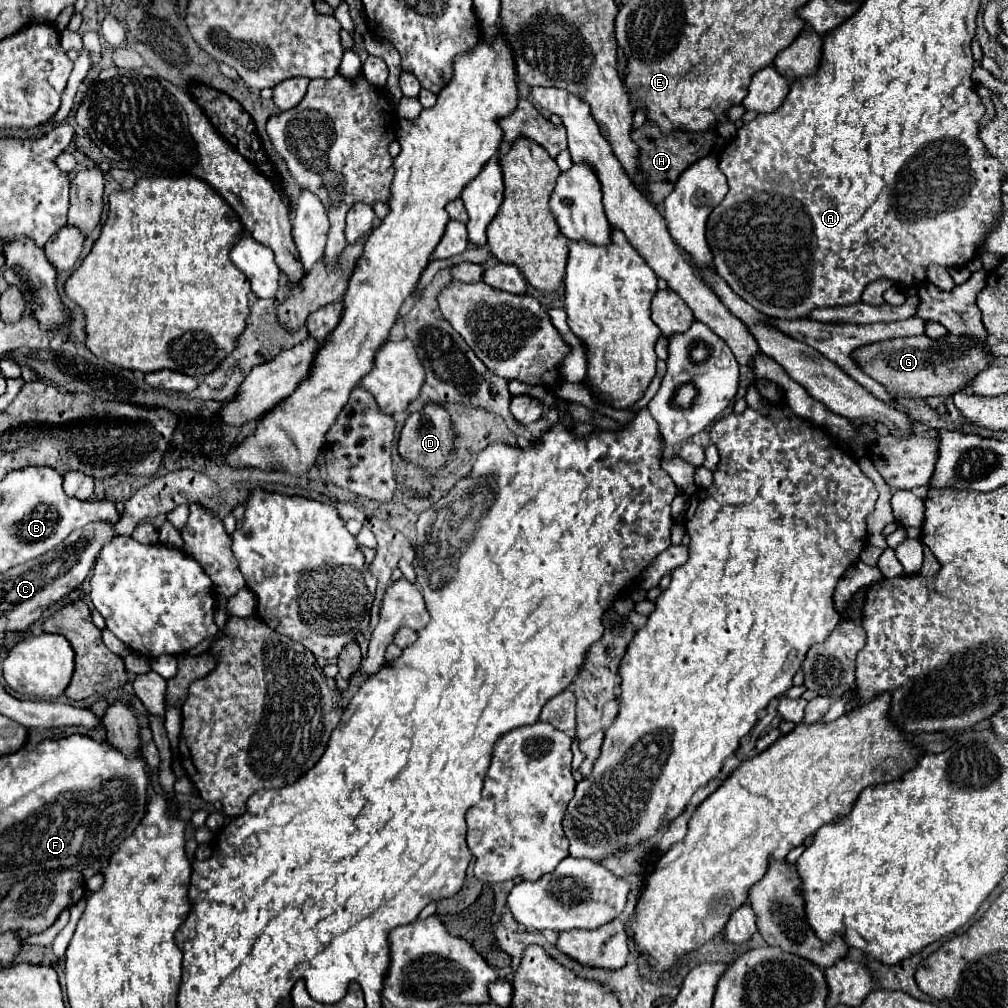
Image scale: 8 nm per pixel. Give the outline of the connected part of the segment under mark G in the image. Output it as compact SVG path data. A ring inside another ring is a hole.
M928 335L888 339L882 343L872 343L858 347L852 353L852 359L862 367L866 375L876 379L886 387L892 397L952 397L958 391L966 389L966 381L974 373L982 373L992 363L992 355L984 341L974 341L974 337L964 335L944 335L940 339L930 339Z

